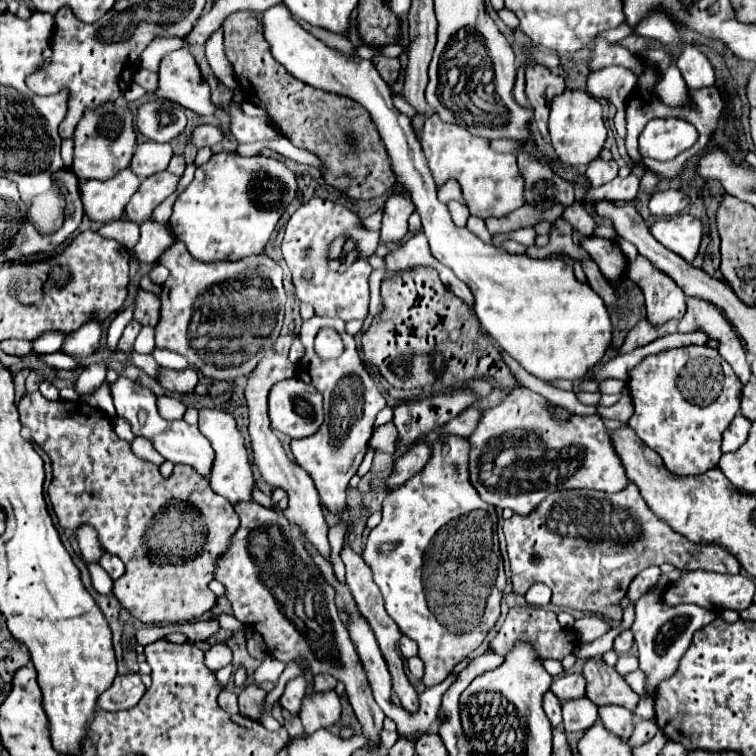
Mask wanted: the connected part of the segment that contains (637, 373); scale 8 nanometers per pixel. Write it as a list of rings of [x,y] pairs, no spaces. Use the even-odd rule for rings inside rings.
[[[684,346],[684,348],[674,348],[674,350],[646,356],[642,364],[630,370],[628,390],[634,402],[634,416],[630,418],[628,424],[634,428],[638,438],[646,442],[646,446],[650,446],[662,456],[664,466],[670,472],[678,476],[696,476],[696,474],[704,474],[706,470],[718,464],[722,456],[720,452],[722,432],[730,426],[732,418],[740,410],[742,382],[732,372],[730,364],[722,360],[716,350],[708,346]],[[698,356],[716,360],[716,366],[712,366],[714,372],[710,380],[710,394],[698,394],[694,402],[688,402],[676,388],[676,378],[680,376],[686,360]]]

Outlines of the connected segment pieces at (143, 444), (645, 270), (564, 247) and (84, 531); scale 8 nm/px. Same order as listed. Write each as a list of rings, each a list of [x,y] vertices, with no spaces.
[[[134,438],[132,442],[132,452],[142,458],[142,460],[148,460],[148,462],[154,462],[156,466],[160,466],[164,462],[164,456],[160,456],[154,448],[152,448],[152,442],[148,442],[146,438]]]
[[[638,254],[634,260],[630,260],[628,278],[642,288],[646,298],[648,320],[652,324],[662,324],[666,320],[684,316],[684,292],[670,276],[662,274],[648,258]]]
[[[558,218],[554,222],[554,230],[550,232],[550,244],[542,247],[529,247],[526,254],[535,259],[546,258],[552,254],[560,254],[572,260],[591,259],[589,254],[579,245],[572,242],[572,226],[568,222],[564,222],[562,218]]]
[[[80,524],[76,528],[76,540],[84,562],[98,562],[104,554],[104,548],[98,542],[98,534],[94,532],[94,528],[90,528],[90,524]]]

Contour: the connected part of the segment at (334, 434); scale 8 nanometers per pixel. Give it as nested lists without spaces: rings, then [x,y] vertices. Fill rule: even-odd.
[[[312,316],[306,320],[300,328],[300,340],[306,346],[306,356],[298,364],[298,378],[306,384],[312,384],[318,392],[324,396],[324,408],[326,408],[326,420],[322,422],[322,428],[314,436],[292,440],[290,450],[294,454],[296,464],[300,464],[314,480],[316,490],[320,494],[322,506],[330,512],[340,516],[346,512],[346,500],[348,500],[348,482],[358,472],[358,466],[366,454],[368,440],[372,436],[372,424],[376,414],[386,406],[386,398],[380,392],[380,388],[374,384],[370,372],[362,364],[356,342],[350,334],[344,332],[344,322],[338,318],[320,318]],[[320,328],[332,328],[340,334],[344,342],[344,352],[338,358],[322,360],[314,350],[314,338],[320,332]]]

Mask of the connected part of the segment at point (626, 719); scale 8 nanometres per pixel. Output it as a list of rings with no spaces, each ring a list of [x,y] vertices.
[[[606,706],[606,708],[598,708],[598,714],[600,714],[600,722],[610,730],[614,732],[616,736],[628,740],[632,736],[632,712],[626,710],[626,708],[614,708],[614,706]]]

